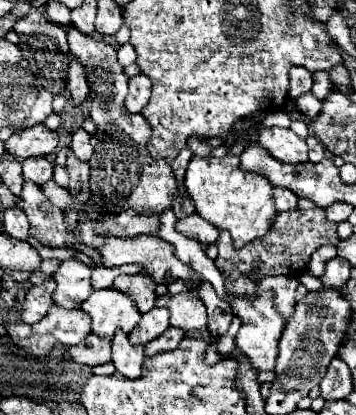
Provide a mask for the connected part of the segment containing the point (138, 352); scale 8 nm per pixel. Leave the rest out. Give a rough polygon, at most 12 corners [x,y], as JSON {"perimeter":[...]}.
{"perimeter":[[123,330],[113,338],[113,364],[127,378],[139,378],[145,354]]}

